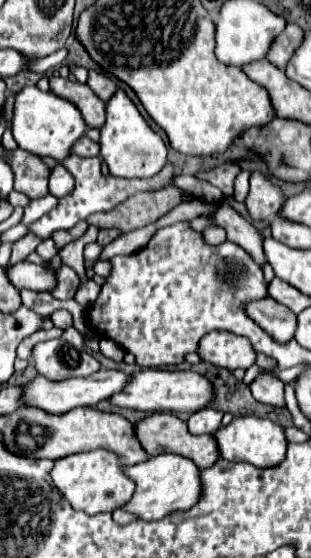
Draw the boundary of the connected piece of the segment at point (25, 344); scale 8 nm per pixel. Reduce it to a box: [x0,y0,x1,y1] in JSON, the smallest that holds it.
[18,328,58,360]

